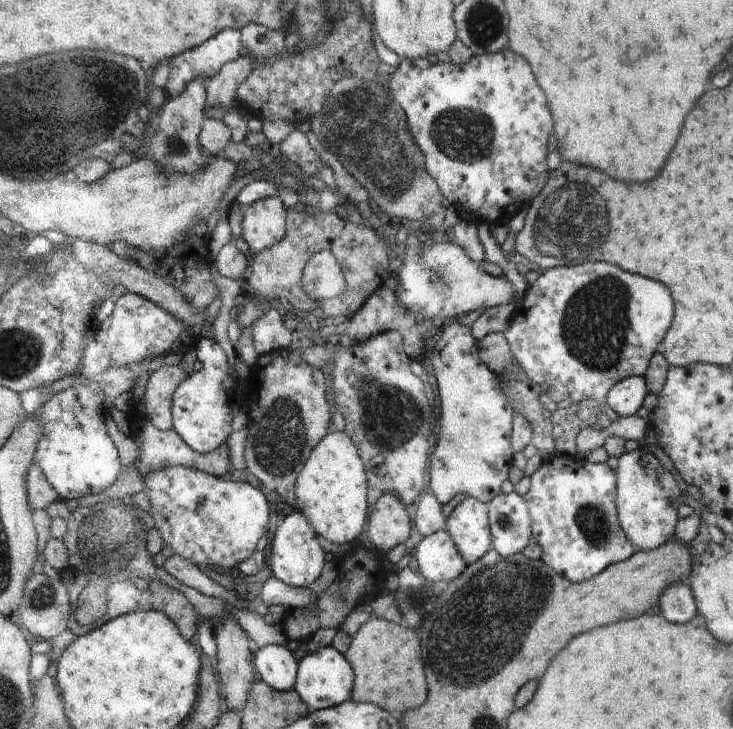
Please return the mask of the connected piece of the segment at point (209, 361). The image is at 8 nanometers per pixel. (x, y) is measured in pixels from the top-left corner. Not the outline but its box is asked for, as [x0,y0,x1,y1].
[173,336,234,453]

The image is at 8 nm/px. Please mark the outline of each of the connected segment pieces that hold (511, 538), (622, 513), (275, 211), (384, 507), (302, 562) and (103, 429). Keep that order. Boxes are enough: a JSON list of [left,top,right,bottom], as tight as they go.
[[489,493,533,558],[618,448,684,550],[242,197,284,254],[368,493,412,554],[270,511,324,587],[35,387,123,500]]

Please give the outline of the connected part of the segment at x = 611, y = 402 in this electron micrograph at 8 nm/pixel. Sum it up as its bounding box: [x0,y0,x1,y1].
[608,378,649,417]

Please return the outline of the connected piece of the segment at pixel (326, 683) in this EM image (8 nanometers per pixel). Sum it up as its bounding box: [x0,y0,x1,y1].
[294,645,356,711]

